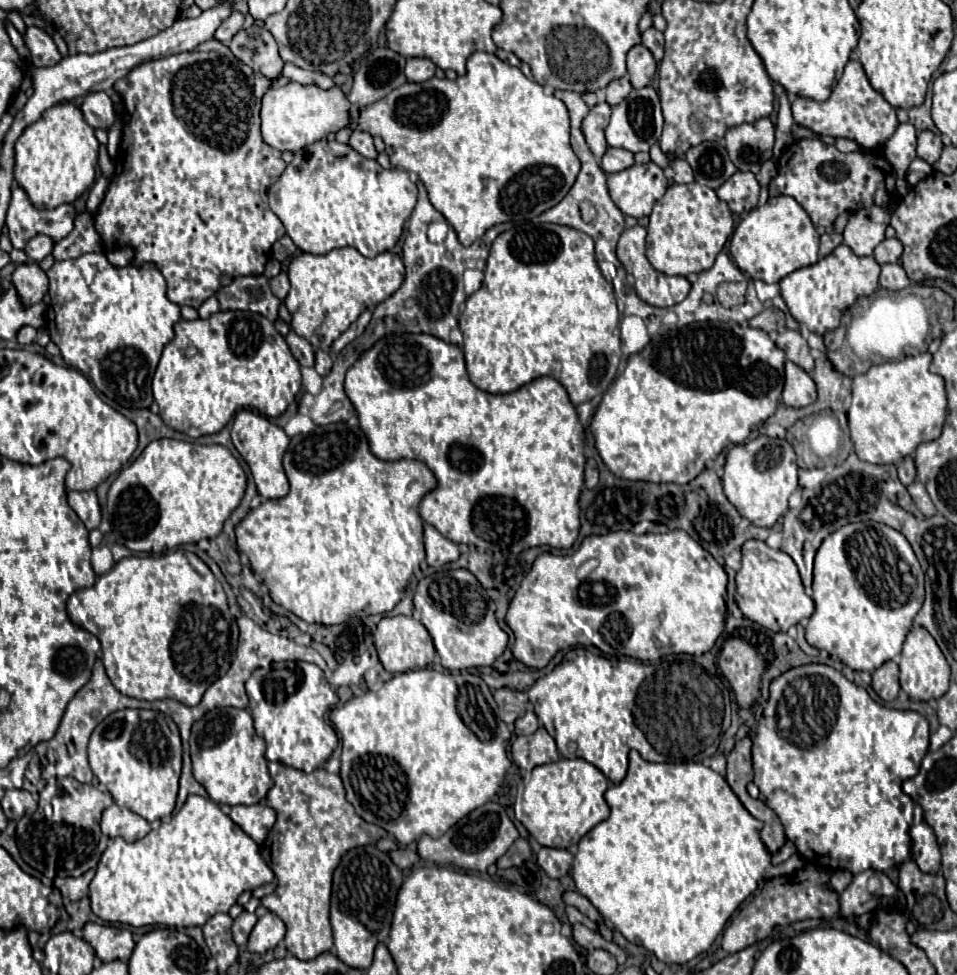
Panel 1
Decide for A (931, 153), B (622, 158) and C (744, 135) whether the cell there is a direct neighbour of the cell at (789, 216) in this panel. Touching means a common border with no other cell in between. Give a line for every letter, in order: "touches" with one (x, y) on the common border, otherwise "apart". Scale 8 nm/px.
A: apart
B: apart
C: apart

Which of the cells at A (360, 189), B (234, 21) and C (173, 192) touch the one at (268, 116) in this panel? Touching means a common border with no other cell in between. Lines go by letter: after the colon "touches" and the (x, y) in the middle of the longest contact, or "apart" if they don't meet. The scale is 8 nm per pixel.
A: touches (310, 143)
B: apart
C: touches (259, 124)

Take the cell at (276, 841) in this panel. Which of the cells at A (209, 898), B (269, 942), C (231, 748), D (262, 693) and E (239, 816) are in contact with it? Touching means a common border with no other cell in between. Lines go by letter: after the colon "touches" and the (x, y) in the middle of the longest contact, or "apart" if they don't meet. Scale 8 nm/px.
A: touches (266, 863)
B: touches (282, 922)
C: touches (271, 780)
D: touches (294, 767)
E: touches (274, 821)

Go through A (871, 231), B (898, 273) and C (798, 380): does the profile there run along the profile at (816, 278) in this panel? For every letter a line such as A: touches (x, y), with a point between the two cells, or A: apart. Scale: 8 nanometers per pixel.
A: touches (854, 252)
B: touches (879, 275)
C: apart

